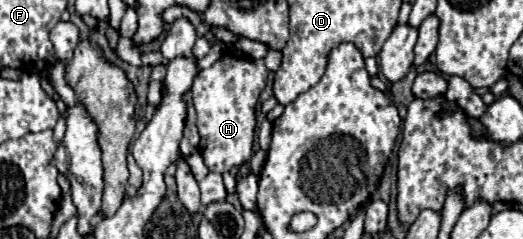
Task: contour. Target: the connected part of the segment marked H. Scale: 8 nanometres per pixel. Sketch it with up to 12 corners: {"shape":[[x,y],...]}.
{"shape":[[224,52],[192,84],[210,172],[250,160],[264,60]]}

